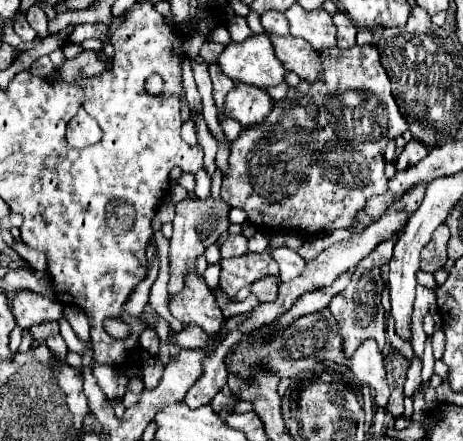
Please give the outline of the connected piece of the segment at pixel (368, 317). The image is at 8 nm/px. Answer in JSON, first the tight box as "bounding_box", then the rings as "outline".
{"bounding_box":[329,229,403,365],"outline":[[[403,229],[391,237],[391,239],[377,245],[371,255],[367,255],[357,269],[353,271],[353,279],[349,285],[349,291],[353,293],[339,293],[333,297],[333,301],[329,303],[329,311],[333,311],[339,329],[341,329],[341,337],[343,337],[343,353],[347,357],[347,365],[351,365],[351,357],[357,351],[357,347],[367,341],[367,339],[375,339],[379,351],[383,351],[387,337],[385,337],[385,309],[381,307],[381,291],[383,291],[383,281],[381,281],[381,265],[389,261],[391,253],[399,235],[403,233]]]}

